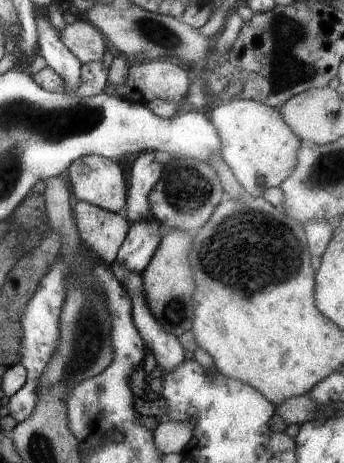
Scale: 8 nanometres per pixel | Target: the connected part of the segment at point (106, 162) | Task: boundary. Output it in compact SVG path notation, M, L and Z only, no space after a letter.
M86 155L72 162L67 170L75 198L113 213L123 213L127 206L129 178L126 177L124 168L117 160L98 155Z

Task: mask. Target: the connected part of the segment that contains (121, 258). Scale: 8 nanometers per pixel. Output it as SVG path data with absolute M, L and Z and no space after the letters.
M158 218L130 224L128 234L118 249L116 262L130 272L142 272L152 260L152 255L165 233Z

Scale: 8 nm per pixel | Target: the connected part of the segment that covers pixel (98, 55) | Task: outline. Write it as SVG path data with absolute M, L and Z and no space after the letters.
M77 18L72 24L66 24L63 30L57 29L60 42L80 60L81 63L100 62L106 54L105 37L90 22Z

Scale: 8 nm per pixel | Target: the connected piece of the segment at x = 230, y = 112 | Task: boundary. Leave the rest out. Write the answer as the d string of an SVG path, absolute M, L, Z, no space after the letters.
M232 99L227 103L212 104L207 112L207 116L212 122L212 126L220 134L222 159L232 170L233 175L246 190L248 196L260 196L267 188L279 187L292 174L292 170L296 170L298 150L304 144L299 136L292 132L292 128L284 122L278 107L272 108L272 106L256 100Z

